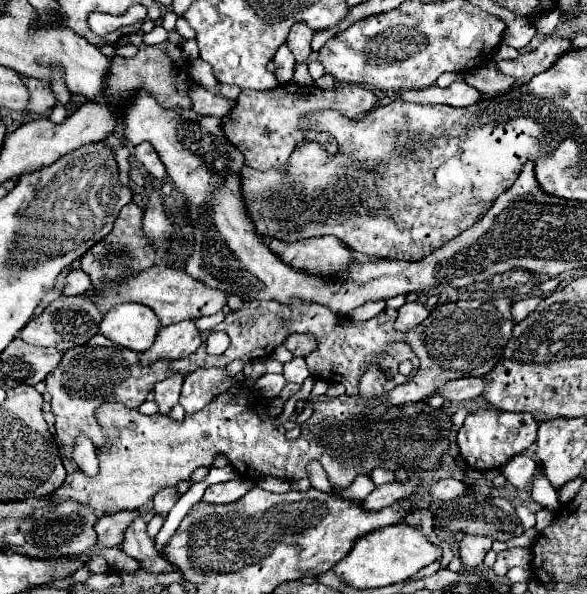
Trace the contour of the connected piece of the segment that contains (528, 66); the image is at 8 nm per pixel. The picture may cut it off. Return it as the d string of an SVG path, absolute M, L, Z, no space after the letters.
M553 35L553 37L545 39L537 51L519 55L517 59L511 59L511 61L499 61L499 63L495 63L495 67L499 67L499 73L515 77L515 79L527 77L527 75L533 77L533 75L547 71L569 49L571 49L569 39L559 39Z

